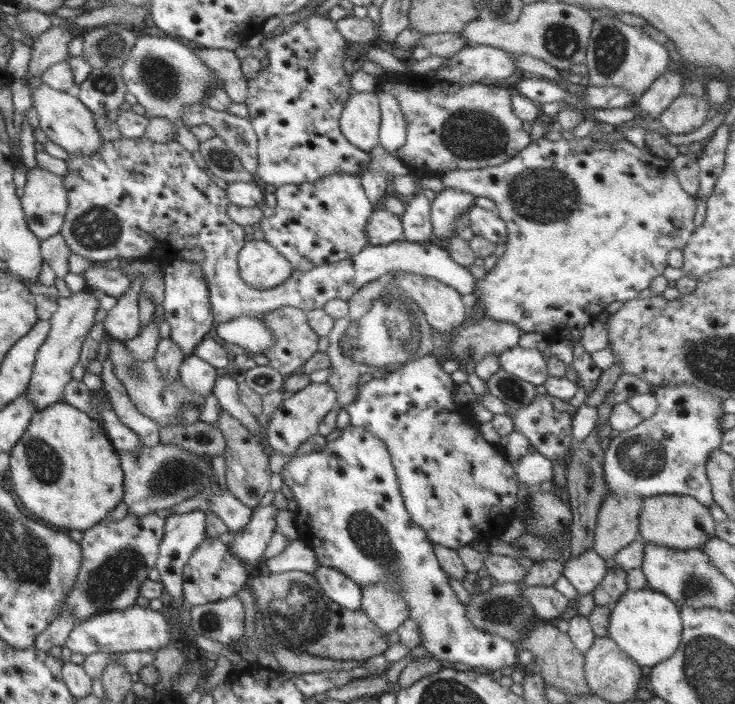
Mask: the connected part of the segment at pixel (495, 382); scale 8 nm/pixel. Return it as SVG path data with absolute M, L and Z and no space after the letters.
M504 369L492 374L486 384L490 394L501 398L503 401L515 403L507 405L509 411L515 411L517 405L530 404L537 395L534 384L523 381Z

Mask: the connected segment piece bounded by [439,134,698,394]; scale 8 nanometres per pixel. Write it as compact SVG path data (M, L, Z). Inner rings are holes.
M592 134L586 137L573 137L572 139L559 139L551 141L546 136L531 141L531 143L523 148L518 154L512 156L507 162L496 167L480 168L480 170L452 170L439 176L444 188L455 188L462 192L473 194L476 198L490 198L495 202L496 213L506 223L508 229L508 240L505 243L505 252L502 257L488 273L480 279L476 279L477 283L474 289L476 302L474 306L482 308L484 317L490 317L494 320L512 323L518 327L520 331L538 332L538 334L546 334L550 329L560 329L562 332L562 340L570 340L574 342L573 347L573 363L574 370L578 373L577 385L585 388L587 394L593 391L598 384L600 378L600 367L594 364L590 353L579 343L581 330L586 324L596 320L597 316L605 311L612 302L622 302L637 299L639 293L651 285L652 279L663 274L667 267L666 258L668 252L674 248L682 249L689 241L691 234L696 226L694 225L694 215L698 206L698 199L688 194L678 182L676 175L672 172L672 164L664 158L658 158L652 154L648 147L643 149L634 146L627 139L619 139L613 143L598 141L592 137Z

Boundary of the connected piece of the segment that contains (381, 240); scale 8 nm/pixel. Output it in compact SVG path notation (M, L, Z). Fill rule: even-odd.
M375 209L365 228L370 245L387 245L394 241L404 241L401 217L389 210Z

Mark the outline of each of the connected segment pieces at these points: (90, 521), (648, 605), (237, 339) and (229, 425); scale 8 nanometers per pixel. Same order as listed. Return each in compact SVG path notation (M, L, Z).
M64 399L36 410L26 432L9 454L10 480L16 496L32 514L52 527L84 532L109 518L123 502L123 470L119 453L97 421Z
M644 588L634 591L628 589L617 601L611 611L608 625L608 638L624 653L631 656L636 664L653 667L655 664L670 658L679 648L682 637L682 619L679 608L665 594L654 589Z
M242 315L238 318L228 320L228 322L221 322L216 324L216 336L220 339L221 343L225 346L226 342L237 344L244 348L248 354L263 354L273 346L273 336L269 326L263 321L263 315Z
M221 411L217 427L222 431L226 441L223 454L226 463L227 489L244 505L254 509L260 505L260 500L270 490L269 455L262 448L259 438L256 438L237 418L226 411Z

